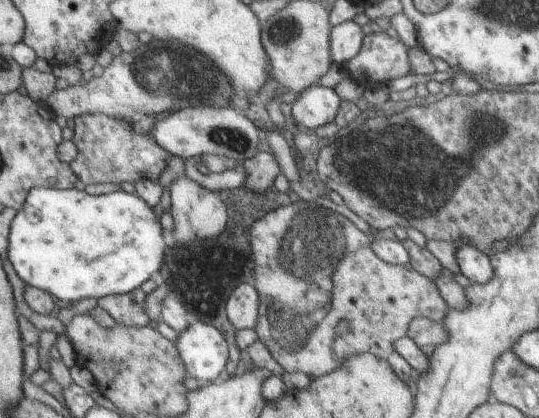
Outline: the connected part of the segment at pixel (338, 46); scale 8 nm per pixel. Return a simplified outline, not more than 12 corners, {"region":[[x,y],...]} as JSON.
{"region":[[348,21],[331,28],[330,54],[341,67],[358,54],[362,26]]}

